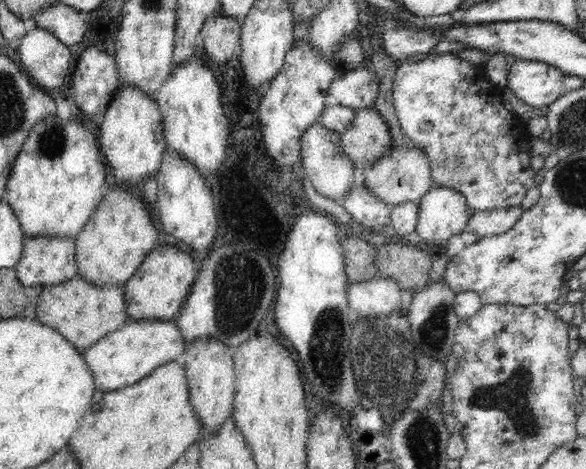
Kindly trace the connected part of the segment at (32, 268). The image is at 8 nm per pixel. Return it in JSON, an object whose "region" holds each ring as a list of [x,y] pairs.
{"region":[[[46,236],[24,240],[24,249],[16,265],[21,284],[44,288],[59,285],[78,275],[75,239]]]}

